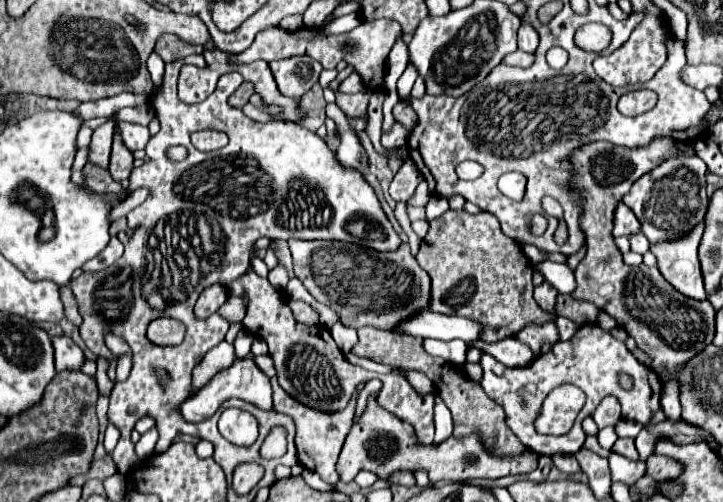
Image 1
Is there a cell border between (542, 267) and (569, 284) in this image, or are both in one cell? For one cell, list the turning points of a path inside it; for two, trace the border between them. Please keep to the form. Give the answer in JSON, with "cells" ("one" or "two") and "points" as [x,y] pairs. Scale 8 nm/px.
{"cells":"one","points":[[556,276]]}

